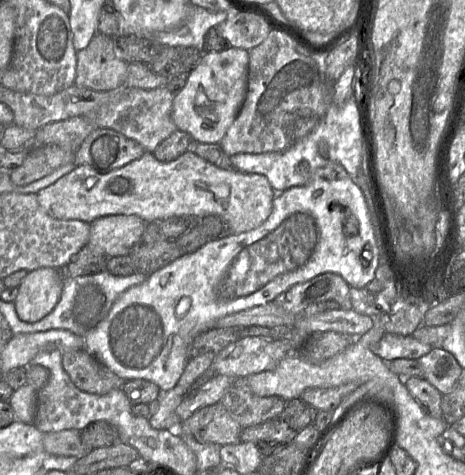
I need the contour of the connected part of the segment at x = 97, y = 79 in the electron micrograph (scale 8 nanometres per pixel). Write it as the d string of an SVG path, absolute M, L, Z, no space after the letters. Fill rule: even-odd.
M97 33L76 58L76 85L97 91L126 85L128 63L117 55L114 38Z

